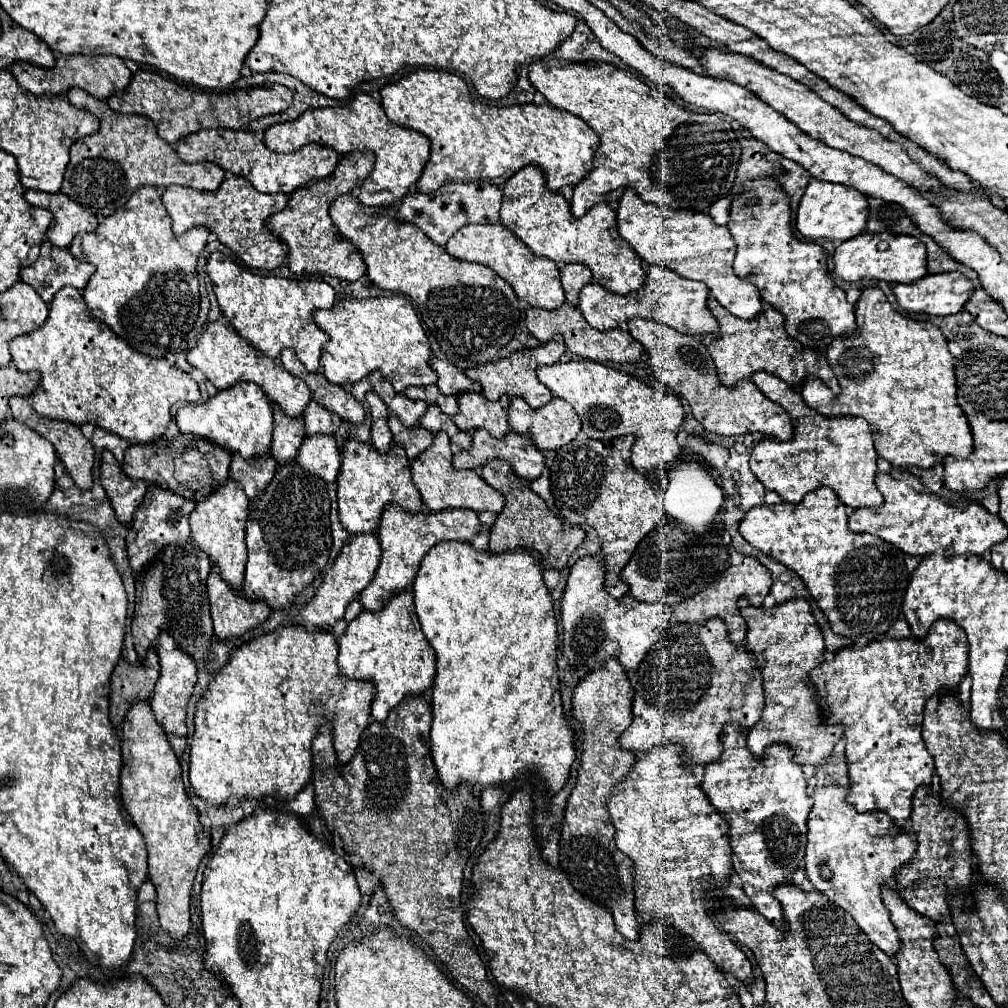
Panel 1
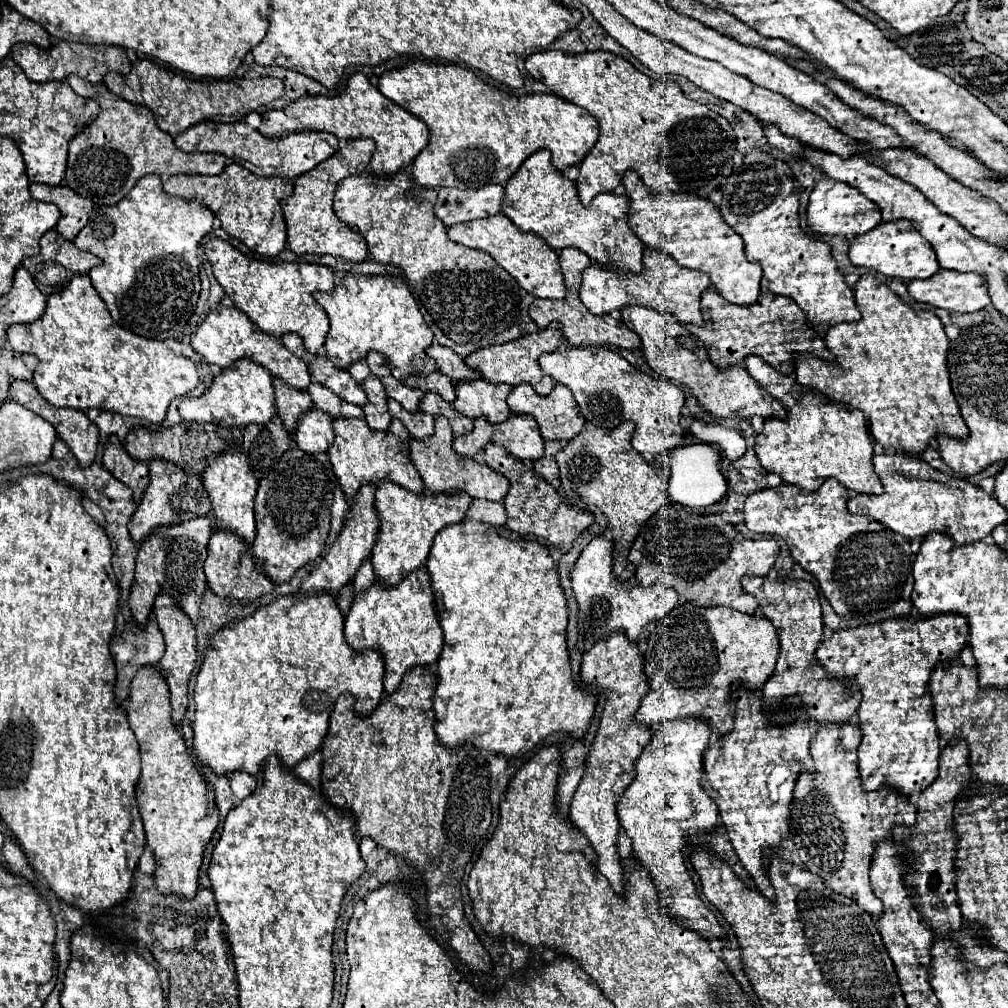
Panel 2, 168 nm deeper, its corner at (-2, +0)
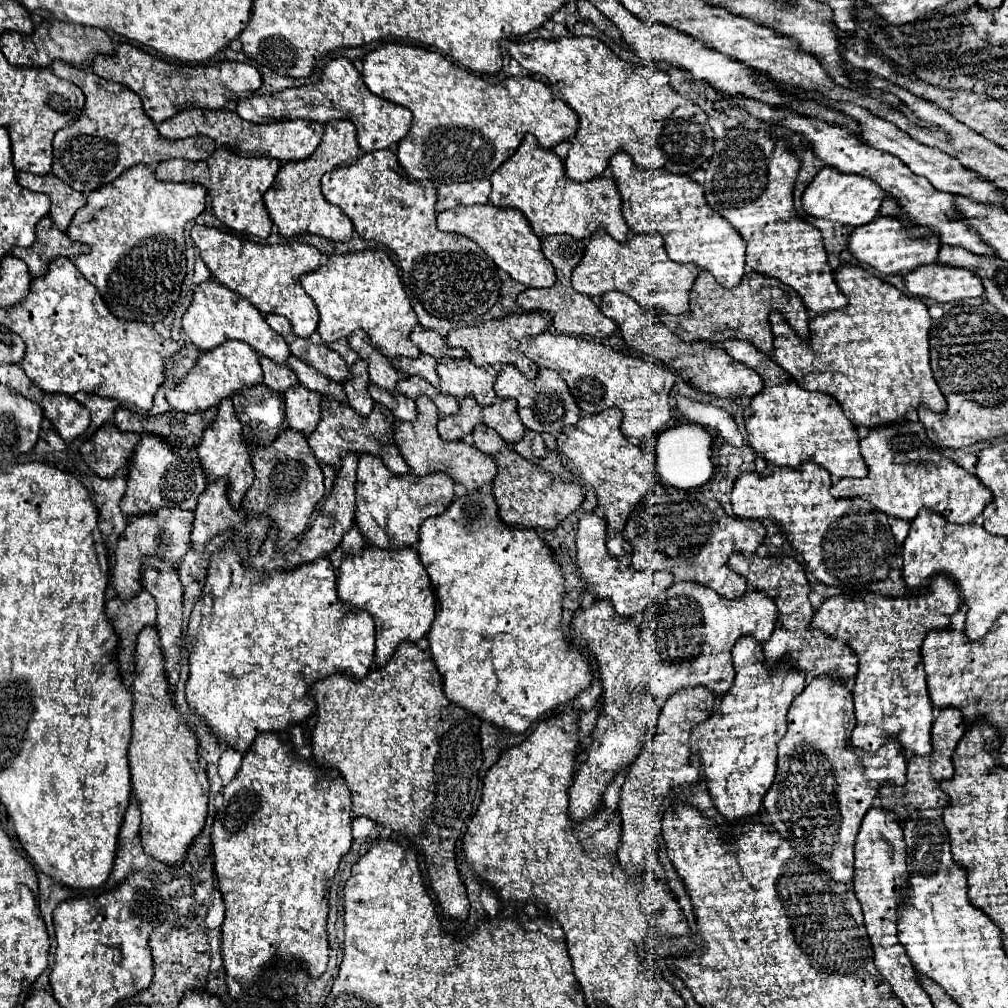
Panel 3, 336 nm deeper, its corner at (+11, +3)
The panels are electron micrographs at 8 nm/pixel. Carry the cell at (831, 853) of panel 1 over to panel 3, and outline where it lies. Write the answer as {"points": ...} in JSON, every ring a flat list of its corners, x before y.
{"points":[[816,677,790,707,788,731,778,743,776,779,764,797,764,809,768,811,776,831,790,833,786,841,792,845,792,849,796,849,804,857,810,857,816,865,820,865,820,869,830,873,834,881,844,883,846,887,850,887,854,879,854,841,860,823,866,811,874,807,874,799,878,797,880,787,884,783,900,787,906,785,906,759,898,741,888,741,886,745,882,745,882,749,874,753,862,753,850,745,852,729,852,693,840,681,832,681,832,677]]}

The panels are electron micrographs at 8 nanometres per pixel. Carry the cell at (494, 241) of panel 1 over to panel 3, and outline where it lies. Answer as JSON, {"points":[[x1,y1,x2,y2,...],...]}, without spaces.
{"points":[[492,203,456,207,456,209,438,213,438,229,472,239,494,259,494,263,500,269,504,269,514,281,526,287,534,287,534,289,552,287,556,281,552,263,540,251,540,239,530,229,526,217,516,209,498,209]]}

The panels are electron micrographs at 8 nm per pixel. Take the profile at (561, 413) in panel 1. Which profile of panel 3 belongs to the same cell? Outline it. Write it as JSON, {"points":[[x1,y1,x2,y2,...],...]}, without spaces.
{"points":[[504,365,496,377,494,391,500,399,516,399,522,423,538,433,554,433,566,425,574,425,580,419,580,409,574,397,570,397,568,385,556,371,550,369,540,369,538,377,528,381,514,365]]}

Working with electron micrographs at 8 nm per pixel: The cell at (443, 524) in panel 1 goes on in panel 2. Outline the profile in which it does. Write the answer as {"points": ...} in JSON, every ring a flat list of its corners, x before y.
{"points":[[381,480,375,486,375,512,379,518,379,538,371,550,371,562,379,580,387,584,397,584,405,574,425,564,429,548,435,534,449,524,457,524,465,518,467,508,471,506,471,496,467,492,453,494,415,494,395,482]]}

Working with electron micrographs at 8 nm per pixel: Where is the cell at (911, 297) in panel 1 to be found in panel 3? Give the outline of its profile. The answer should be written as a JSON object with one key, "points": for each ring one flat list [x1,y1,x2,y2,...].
{"points":[[938,263,910,271,904,277,904,283,910,295,928,297,938,303,980,297,984,293,982,281,978,279,976,273,962,267,950,267]]}

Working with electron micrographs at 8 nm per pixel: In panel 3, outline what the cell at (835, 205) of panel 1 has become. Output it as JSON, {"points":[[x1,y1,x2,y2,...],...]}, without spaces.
{"points":[[824,167,814,181,806,187,804,195,802,195,802,209,818,219,826,219,826,221,836,221,842,225,850,225,850,227,860,227,870,223,872,219,876,219,880,203,882,203,882,189,878,189,878,185,874,185,874,181,870,181,868,177,862,175,846,175,840,173,838,169,830,169]]}

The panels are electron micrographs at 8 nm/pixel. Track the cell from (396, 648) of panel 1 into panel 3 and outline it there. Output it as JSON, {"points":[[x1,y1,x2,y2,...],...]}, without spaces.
{"points":[[364,547,360,555,344,557,338,575,338,599,342,605,368,611,376,623,376,669,382,669,400,643,416,643,426,637,436,611,434,591,420,557,410,549]]}

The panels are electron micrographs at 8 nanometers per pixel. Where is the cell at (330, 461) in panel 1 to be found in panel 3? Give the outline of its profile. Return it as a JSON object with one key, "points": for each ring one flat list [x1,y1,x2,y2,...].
{"points":[[296,385,284,393,288,429,308,437,320,421,320,395]]}

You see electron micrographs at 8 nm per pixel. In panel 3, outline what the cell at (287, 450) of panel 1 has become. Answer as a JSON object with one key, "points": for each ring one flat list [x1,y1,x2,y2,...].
{"points":[[260,357,260,365,262,365,262,371,264,371,264,383,270,389,284,393,290,387,298,385,298,379,294,377,294,373,286,365,278,365,278,363,274,363,266,357]]}

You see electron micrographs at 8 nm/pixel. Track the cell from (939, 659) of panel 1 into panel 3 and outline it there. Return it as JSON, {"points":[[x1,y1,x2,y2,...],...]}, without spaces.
{"points":[[938,577,924,595,910,595,906,599,880,595,866,599,832,597,816,611,810,623,812,629,820,629,846,643,858,657,856,685,852,691,856,727,850,737,850,743,856,749,870,753,880,749,888,739,896,739,906,755,930,755,934,707,928,699,920,647,930,631,950,625,960,603,962,599,956,587,946,577]]}

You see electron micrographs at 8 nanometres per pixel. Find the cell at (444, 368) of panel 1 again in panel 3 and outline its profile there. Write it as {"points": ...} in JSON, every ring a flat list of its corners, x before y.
{"points":[[416,327,410,335,412,343,422,351,422,353,428,353,436,359,466,359,468,353,464,349,454,349,450,347,436,331,428,331,428,329,422,329,422,327]]}

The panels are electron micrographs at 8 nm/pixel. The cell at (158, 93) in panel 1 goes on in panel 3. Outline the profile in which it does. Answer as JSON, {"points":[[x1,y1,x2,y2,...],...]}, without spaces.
{"points":[[122,43,112,57,98,55,92,61,92,69,98,77,106,81,122,83,124,87,132,89,142,99,146,115,156,125,160,125,162,121,174,117,176,113,188,107,208,109,208,111,226,109,230,101,238,101,240,97,254,93,262,87,262,77,258,69,248,63,222,61,222,63,212,63,212,65,184,67,184,65,168,63,154,55,148,55,130,43]]}

